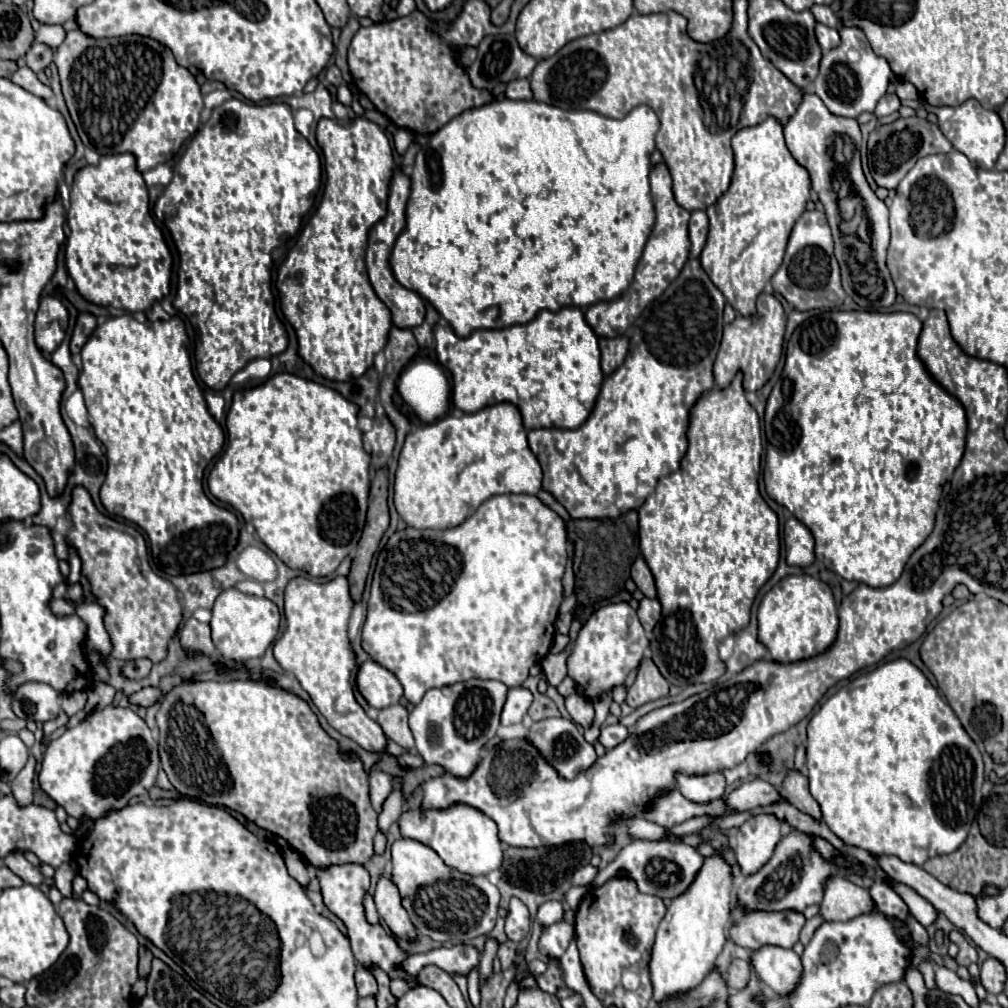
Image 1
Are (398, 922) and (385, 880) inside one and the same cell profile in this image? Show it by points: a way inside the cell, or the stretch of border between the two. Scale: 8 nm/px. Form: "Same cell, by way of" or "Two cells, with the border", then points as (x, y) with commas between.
Same cell, by way of (390, 901)

